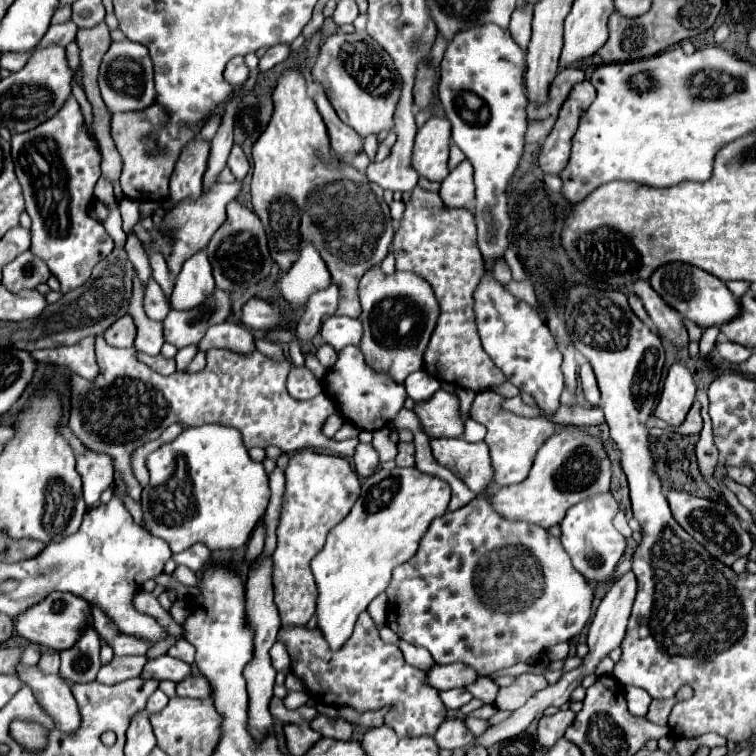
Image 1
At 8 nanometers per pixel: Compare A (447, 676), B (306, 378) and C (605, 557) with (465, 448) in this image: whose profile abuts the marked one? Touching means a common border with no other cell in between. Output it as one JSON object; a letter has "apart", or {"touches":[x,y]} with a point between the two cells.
{"A":"apart","B":"apart","C":"apart"}

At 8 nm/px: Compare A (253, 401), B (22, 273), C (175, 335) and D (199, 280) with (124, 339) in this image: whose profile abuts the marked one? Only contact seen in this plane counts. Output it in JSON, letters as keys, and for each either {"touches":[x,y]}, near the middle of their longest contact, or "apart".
{"A":{"touches":[112,345]},"B":"apart","C":"apart","D":"apart"}

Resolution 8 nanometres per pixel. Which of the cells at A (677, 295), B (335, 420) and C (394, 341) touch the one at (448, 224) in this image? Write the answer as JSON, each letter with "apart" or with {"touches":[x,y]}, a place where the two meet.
{"A":"apart","B":"apart","C":{"touches":[437,301]}}

